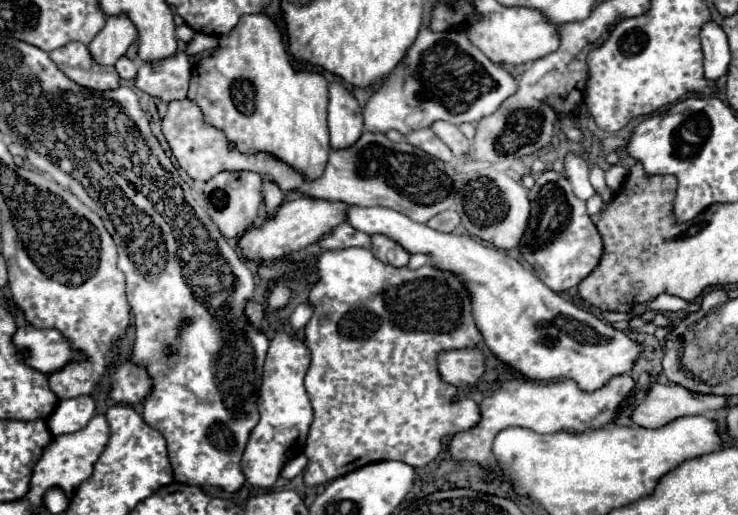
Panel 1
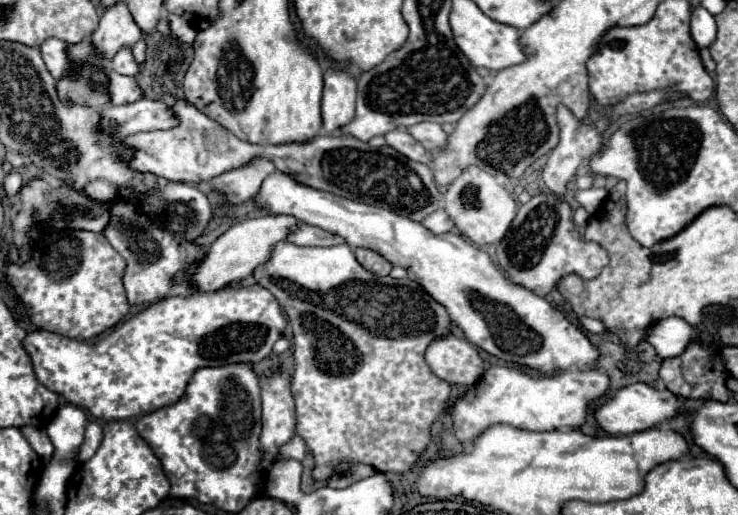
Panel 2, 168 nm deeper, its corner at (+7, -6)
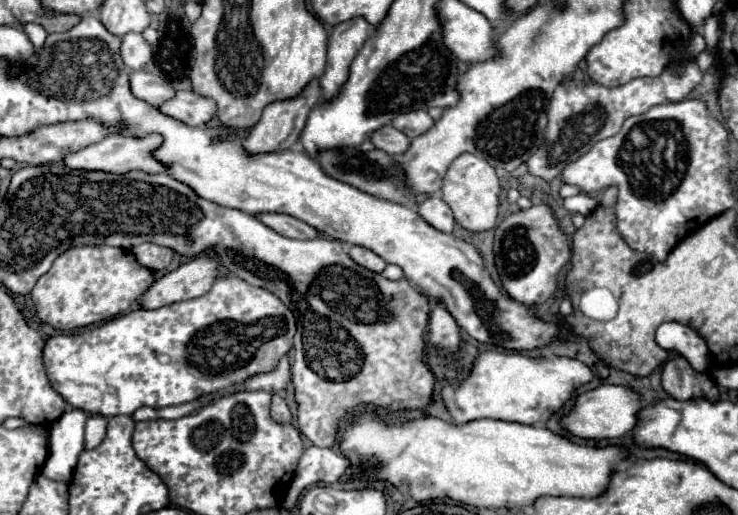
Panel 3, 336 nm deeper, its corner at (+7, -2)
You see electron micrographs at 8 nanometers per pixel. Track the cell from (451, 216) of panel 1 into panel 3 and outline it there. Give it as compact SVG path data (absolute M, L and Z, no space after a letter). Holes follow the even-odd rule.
M431 195L427 197L421 205L419 205L419 215L435 229L443 231L443 233L451 233L455 227L455 219L453 213L449 211L449 207L445 205L445 201L439 195Z

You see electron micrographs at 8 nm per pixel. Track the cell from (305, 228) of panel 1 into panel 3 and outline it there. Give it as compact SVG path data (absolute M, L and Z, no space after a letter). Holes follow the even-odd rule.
M213 253L199 255L197 259L179 265L175 271L159 277L141 295L141 309L159 309L171 303L205 295L217 277L217 265L219 263L213 259Z

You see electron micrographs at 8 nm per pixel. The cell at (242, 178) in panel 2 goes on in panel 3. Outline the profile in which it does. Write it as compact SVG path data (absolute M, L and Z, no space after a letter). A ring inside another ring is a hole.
M313 79L297 97L269 103L263 109L259 123L245 137L245 149L247 151L283 151L285 147L293 147L299 139L299 133L305 127L309 111L315 107L315 103L319 103L319 97L321 97L321 85L319 85L317 79Z

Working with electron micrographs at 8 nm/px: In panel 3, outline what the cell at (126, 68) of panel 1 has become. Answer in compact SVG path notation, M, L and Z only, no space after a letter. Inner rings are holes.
M127 33L121 43L121 57L127 69L143 69L151 59L151 47L141 33Z

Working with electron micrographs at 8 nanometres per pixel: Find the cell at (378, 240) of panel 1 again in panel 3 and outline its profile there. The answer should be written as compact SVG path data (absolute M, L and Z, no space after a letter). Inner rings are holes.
M351 247L349 249L349 257L357 265L361 265L361 267L365 267L369 271L375 271L375 273L381 273L385 269L385 265L387 265L379 255L375 255L373 251L369 251L365 247Z

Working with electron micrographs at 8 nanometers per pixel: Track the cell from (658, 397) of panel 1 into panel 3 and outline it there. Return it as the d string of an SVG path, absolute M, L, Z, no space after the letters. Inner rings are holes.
M599 385L595 389L581 393L575 399L573 409L561 419L561 427L581 439L593 439L593 441L615 439L629 433L635 427L639 409L641 409L639 395L633 393L631 389L621 385Z

